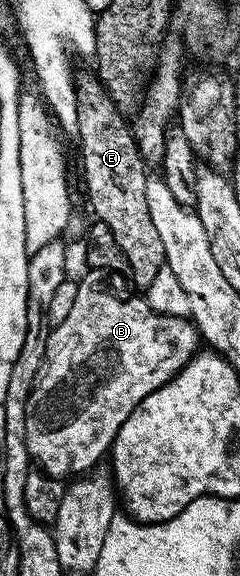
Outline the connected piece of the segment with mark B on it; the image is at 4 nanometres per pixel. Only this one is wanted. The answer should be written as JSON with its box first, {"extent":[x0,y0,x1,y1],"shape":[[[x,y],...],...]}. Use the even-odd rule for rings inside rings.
{"extent":[25,270,199,477],"shape":[[[86,270],[86,275],[80,277],[77,284],[78,292],[75,301],[72,302],[71,313],[64,318],[63,323],[54,326],[49,332],[47,341],[47,353],[43,357],[43,365],[35,377],[35,385],[31,389],[31,397],[27,397],[27,413],[25,414],[25,444],[29,450],[29,458],[44,474],[50,477],[77,477],[82,473],[89,473],[101,458],[106,458],[107,452],[113,446],[113,439],[119,433],[123,421],[131,417],[131,413],[155,389],[162,387],[167,381],[174,379],[197,354],[199,350],[199,332],[196,323],[189,317],[175,317],[174,315],[158,315],[155,309],[143,297],[137,299],[121,300],[119,296],[105,291],[106,272]]]}

